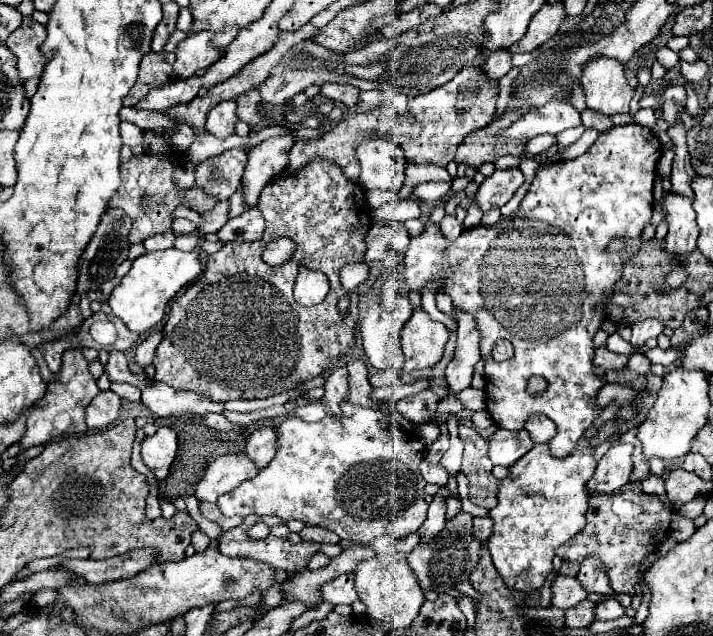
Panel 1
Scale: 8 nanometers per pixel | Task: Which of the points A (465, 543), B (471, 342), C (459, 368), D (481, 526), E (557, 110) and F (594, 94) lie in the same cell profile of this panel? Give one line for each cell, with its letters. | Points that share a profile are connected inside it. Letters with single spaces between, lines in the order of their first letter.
A
B C
D
E
F

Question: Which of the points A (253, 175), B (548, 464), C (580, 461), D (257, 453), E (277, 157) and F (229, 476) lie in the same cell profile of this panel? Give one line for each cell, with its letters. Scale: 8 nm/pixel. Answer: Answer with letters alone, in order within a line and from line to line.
A E
B C
D
F

